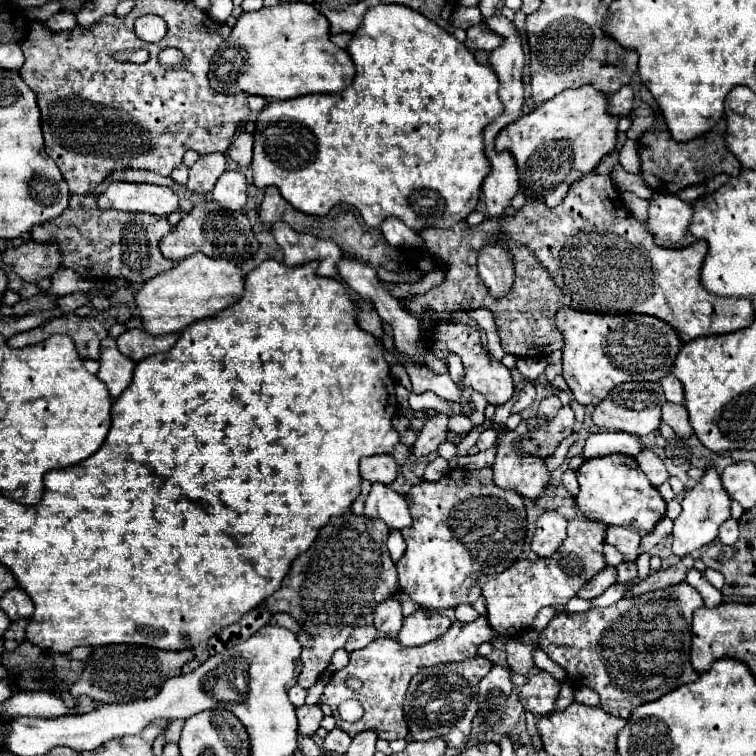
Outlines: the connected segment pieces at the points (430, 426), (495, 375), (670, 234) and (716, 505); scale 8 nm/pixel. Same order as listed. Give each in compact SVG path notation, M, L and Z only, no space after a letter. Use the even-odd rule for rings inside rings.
M438 414L438 416L428 418L422 432L418 434L418 440L412 446L412 452L416 456L428 456L430 452L436 452L438 446L448 440L448 434L450 434L448 420L450 418L446 414Z
M440 322L440 324L436 324L436 332L434 334L424 336L424 342L438 358L444 358L446 350L456 352L462 358L464 372L466 372L464 386L472 386L474 390L484 394L490 404L502 404L502 402L510 400L510 396L514 394L514 380L512 380L510 370L502 362L498 362L494 356L490 356L488 352L482 350L479 331L468 326L468 324Z
M655 192L648 207L650 232L666 242L680 242L692 222L692 204L680 200L674 194Z
M706 468L700 482L694 488L686 490L686 494L684 494L682 514L674 520L672 552L676 556L686 556L686 554L692 554L694 550L714 542L718 536L718 526L730 518L730 502L732 500L728 498L728 492L722 486L720 474L714 468Z

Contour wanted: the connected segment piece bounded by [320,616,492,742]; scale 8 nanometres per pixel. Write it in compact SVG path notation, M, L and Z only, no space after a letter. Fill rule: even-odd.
M482 616L474 622L454 622L446 634L436 638L434 642L428 642L418 648L408 648L402 646L394 638L376 638L370 642L366 648L354 650L350 654L350 664L338 672L332 674L332 678L326 684L326 690L320 698L322 704L328 704L332 708L332 716L336 718L338 728L346 730L350 736L356 736L362 730L376 730L378 738L382 740L410 740L410 734L406 734L406 716L402 714L402 702L404 702L404 692L408 680L412 680L414 674L418 674L420 668L428 668L434 664L446 664L446 662L462 662L468 658L474 658L478 654L478 646L492 638L492 628L488 620ZM348 676L356 676L362 680L360 690L352 690L346 684ZM344 700L358 700L364 708L364 716L358 722L346 722L338 714L338 704Z

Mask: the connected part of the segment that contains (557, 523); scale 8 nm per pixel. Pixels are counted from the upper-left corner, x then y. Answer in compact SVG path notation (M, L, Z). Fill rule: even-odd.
M558 512L542 514L536 522L532 552L536 552L540 558L554 554L558 546L562 546L562 542L566 540L566 526L568 526L568 520Z

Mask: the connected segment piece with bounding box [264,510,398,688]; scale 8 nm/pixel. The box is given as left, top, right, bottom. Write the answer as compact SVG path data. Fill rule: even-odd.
M352 510L334 516L320 530L308 552L292 562L278 592L266 598L264 608L270 614L290 614L314 642L312 648L302 648L298 686L310 688L328 668L334 650L344 648L354 628L372 624L374 608L398 590L396 566L386 548L388 532L390 528L382 520L370 520L364 514L356 516Z

